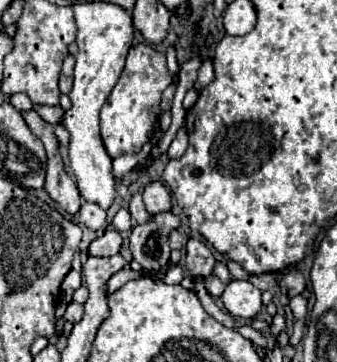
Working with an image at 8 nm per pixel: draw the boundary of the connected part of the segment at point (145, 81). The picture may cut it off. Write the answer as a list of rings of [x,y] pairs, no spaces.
[[[138,43],[128,51],[126,67],[100,111],[100,133],[104,147],[112,159],[120,155],[140,153],[144,143],[152,137],[152,127],[160,113],[162,91],[170,83],[172,83],[172,75],[166,67],[164,53],[156,51],[146,43]]]

